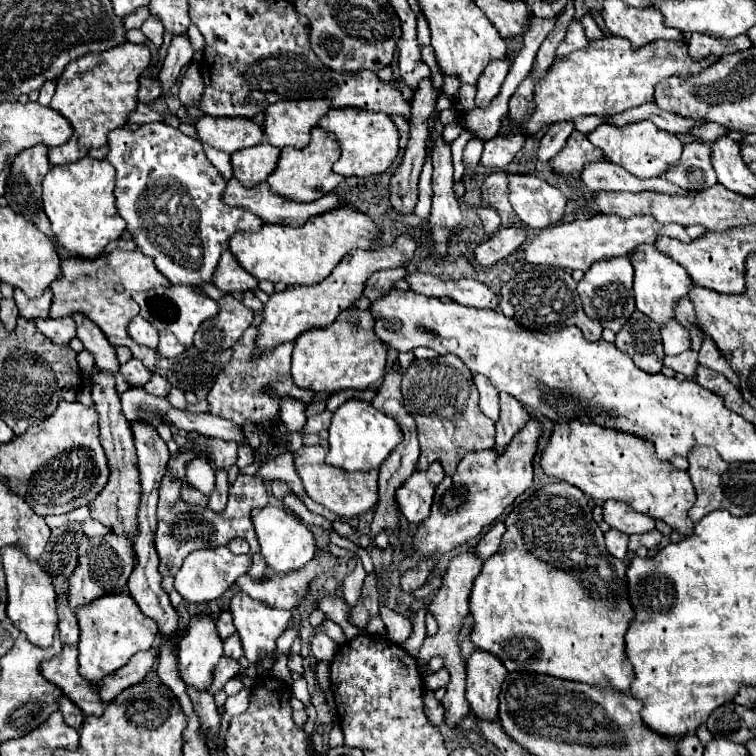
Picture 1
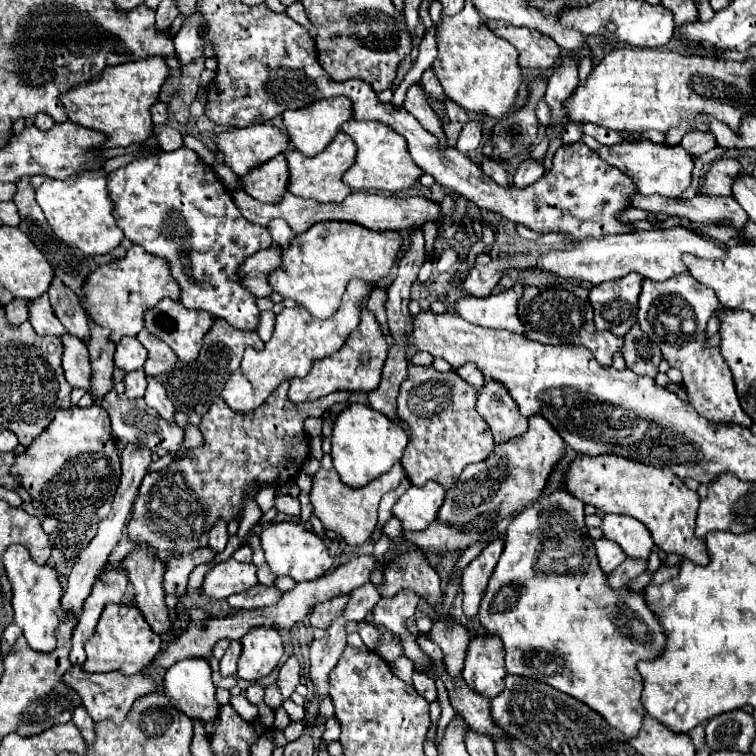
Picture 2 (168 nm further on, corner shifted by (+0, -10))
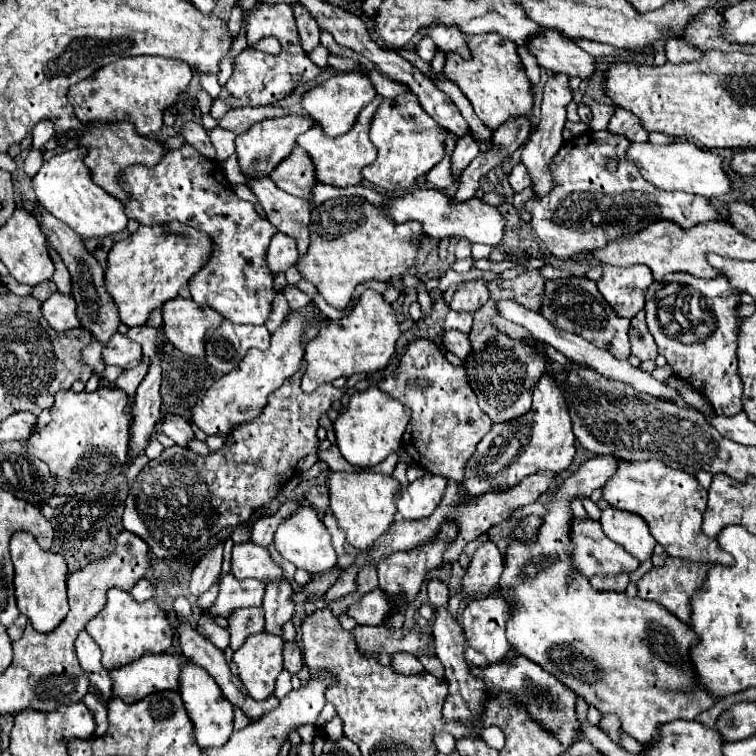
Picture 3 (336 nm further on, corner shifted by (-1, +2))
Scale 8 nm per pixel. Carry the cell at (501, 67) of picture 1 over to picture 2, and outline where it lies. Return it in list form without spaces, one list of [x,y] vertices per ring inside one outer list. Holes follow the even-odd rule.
[[[474,118],[474,120],[468,120],[458,136],[458,144],[456,148],[462,152],[462,154],[470,154],[478,148],[480,140],[482,140],[482,128],[484,128],[484,120],[480,118]]]

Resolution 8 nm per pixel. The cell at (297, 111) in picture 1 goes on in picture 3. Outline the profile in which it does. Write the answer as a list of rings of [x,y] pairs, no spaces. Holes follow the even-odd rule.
[[[343,72],[337,76],[331,76],[323,84],[311,88],[303,96],[303,110],[327,132],[327,136],[341,136],[353,128],[357,122],[357,116],[361,108],[365,108],[373,98],[377,96],[377,90],[371,82],[371,78],[363,72]]]

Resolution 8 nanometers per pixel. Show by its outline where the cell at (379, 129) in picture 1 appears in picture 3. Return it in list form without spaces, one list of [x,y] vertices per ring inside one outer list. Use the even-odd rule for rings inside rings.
[[[413,92],[395,98],[385,98],[377,108],[371,124],[371,142],[377,146],[379,156],[373,164],[363,168],[363,178],[385,190],[407,190],[421,174],[427,174],[445,156],[445,142],[449,132],[441,128],[419,104]]]

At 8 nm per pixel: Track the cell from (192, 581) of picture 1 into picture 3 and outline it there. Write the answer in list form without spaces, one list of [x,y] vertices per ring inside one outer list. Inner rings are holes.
[[[253,542],[233,546],[231,572],[235,578],[241,578],[241,580],[255,578],[263,584],[269,584],[275,580],[287,580],[283,574],[283,568],[271,560],[269,550]]]

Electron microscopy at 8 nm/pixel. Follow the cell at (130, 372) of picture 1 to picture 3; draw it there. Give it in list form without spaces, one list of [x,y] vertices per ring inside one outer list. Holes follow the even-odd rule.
[[[141,362],[139,366],[135,366],[135,368],[127,368],[127,370],[123,370],[123,374],[115,380],[115,386],[117,388],[121,388],[121,390],[125,390],[131,398],[135,396],[135,390],[137,390],[137,386],[141,384],[141,380],[145,378],[145,372],[147,372],[147,364],[145,362]]]

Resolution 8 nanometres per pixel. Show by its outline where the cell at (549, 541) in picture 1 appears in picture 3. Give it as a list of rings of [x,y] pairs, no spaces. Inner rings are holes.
[[[593,456],[589,458],[587,462],[583,462],[579,466],[579,470],[567,478],[563,482],[563,486],[555,492],[555,498],[549,502],[549,512],[547,516],[543,516],[545,524],[541,524],[541,532],[539,532],[539,538],[537,538],[537,544],[535,548],[525,548],[523,544],[509,544],[509,552],[505,556],[505,570],[503,570],[503,576],[501,576],[501,596],[509,602],[511,606],[511,620],[507,624],[507,640],[509,644],[519,650],[519,654],[527,656],[529,660],[541,664],[541,668],[545,668],[549,674],[553,674],[557,680],[561,680],[567,688],[571,688],[573,692],[577,692],[577,696],[583,696],[587,700],[589,706],[595,706],[601,714],[617,714],[619,720],[621,720],[621,728],[631,736],[635,738],[637,742],[641,744],[653,744],[659,740],[659,724],[667,724],[667,722],[673,722],[673,720],[693,720],[699,712],[703,710],[709,710],[711,706],[717,704],[717,698],[711,696],[709,692],[705,692],[699,684],[699,678],[697,678],[697,672],[695,672],[695,666],[691,662],[691,656],[689,656],[689,650],[699,642],[697,634],[693,632],[693,628],[681,620],[677,620],[677,616],[673,616],[667,608],[661,608],[661,604],[653,604],[651,600],[641,600],[641,598],[629,598],[625,596],[623,592],[601,592],[601,590],[595,590],[589,580],[585,576],[577,576],[577,572],[573,572],[573,566],[569,566],[569,520],[573,518],[571,516],[571,510],[569,510],[569,500],[571,498],[577,498],[577,496],[589,496],[593,490],[597,488],[603,488],[607,484],[607,480],[617,472],[619,468],[619,458],[615,456]]]

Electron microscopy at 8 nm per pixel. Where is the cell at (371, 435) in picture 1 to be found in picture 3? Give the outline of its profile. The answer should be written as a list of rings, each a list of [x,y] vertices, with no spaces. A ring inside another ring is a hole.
[[[371,386],[365,392],[357,392],[351,398],[347,410],[335,420],[333,426],[335,426],[337,446],[349,464],[359,468],[375,466],[383,462],[391,452],[397,452],[409,418],[411,410],[405,404],[381,392],[377,386]]]

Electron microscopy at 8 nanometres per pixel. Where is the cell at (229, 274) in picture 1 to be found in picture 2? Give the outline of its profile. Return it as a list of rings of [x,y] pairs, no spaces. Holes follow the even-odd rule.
[[[272,246],[268,250],[260,250],[252,256],[248,256],[242,264],[240,264],[240,284],[250,290],[256,298],[262,298],[262,296],[270,296],[272,294],[272,288],[266,280],[268,272],[272,272],[274,268],[280,266],[280,248],[278,246]]]

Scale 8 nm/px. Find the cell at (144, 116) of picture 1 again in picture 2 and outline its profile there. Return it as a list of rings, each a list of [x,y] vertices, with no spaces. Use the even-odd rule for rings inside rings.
[[[160,124],[160,126],[152,126],[152,136],[156,138],[156,144],[162,150],[176,150],[182,146],[182,134],[174,128],[170,128],[168,124]]]

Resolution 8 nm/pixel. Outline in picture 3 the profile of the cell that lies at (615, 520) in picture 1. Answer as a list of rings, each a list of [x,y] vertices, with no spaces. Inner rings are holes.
[[[607,508],[603,510],[599,522],[603,526],[605,536],[623,546],[639,562],[645,562],[653,556],[653,548],[657,542],[653,540],[645,520],[629,512],[621,512],[617,508]]]

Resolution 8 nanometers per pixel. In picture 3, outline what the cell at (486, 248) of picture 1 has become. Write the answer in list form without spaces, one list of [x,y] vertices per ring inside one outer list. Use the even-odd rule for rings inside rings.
[[[469,280],[455,294],[449,304],[455,312],[477,312],[489,300],[485,280]]]

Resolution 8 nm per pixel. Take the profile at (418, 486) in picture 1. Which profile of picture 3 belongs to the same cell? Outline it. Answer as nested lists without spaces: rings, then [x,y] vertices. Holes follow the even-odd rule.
[[[425,474],[423,478],[411,482],[395,502],[399,516],[405,520],[419,520],[431,516],[433,510],[441,504],[445,486],[447,478],[437,474]]]

